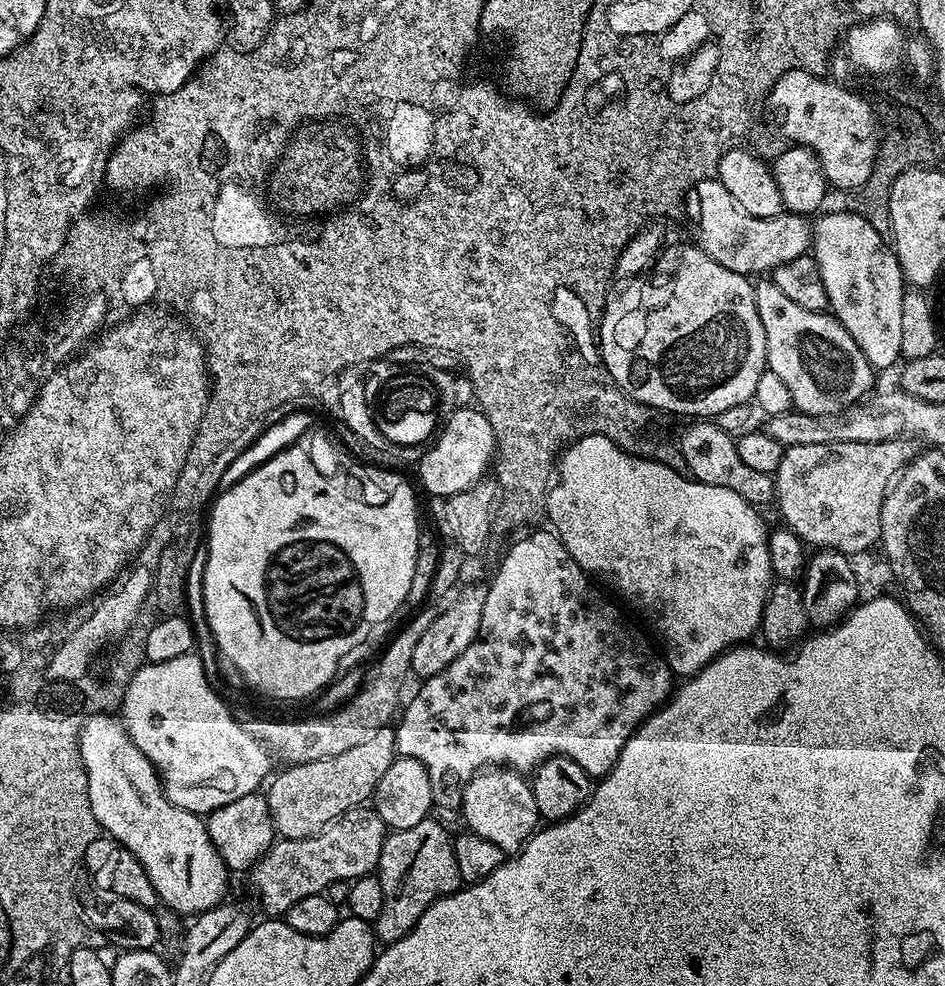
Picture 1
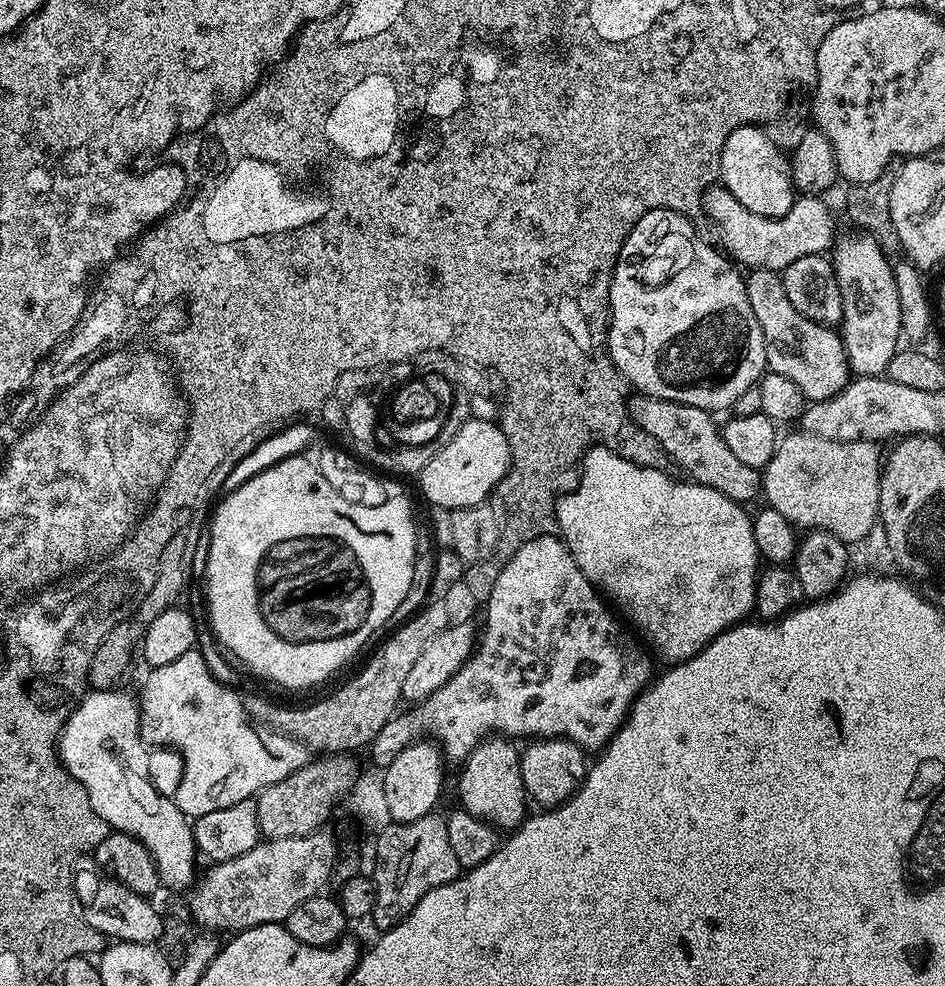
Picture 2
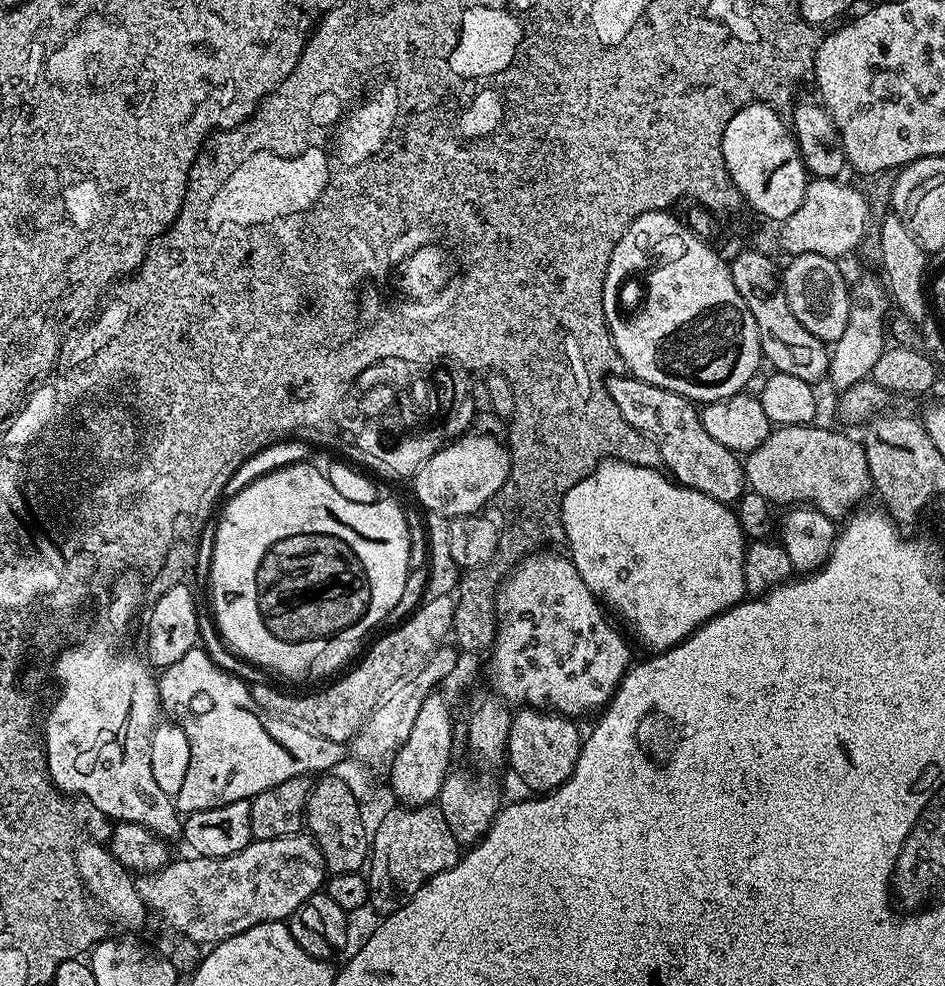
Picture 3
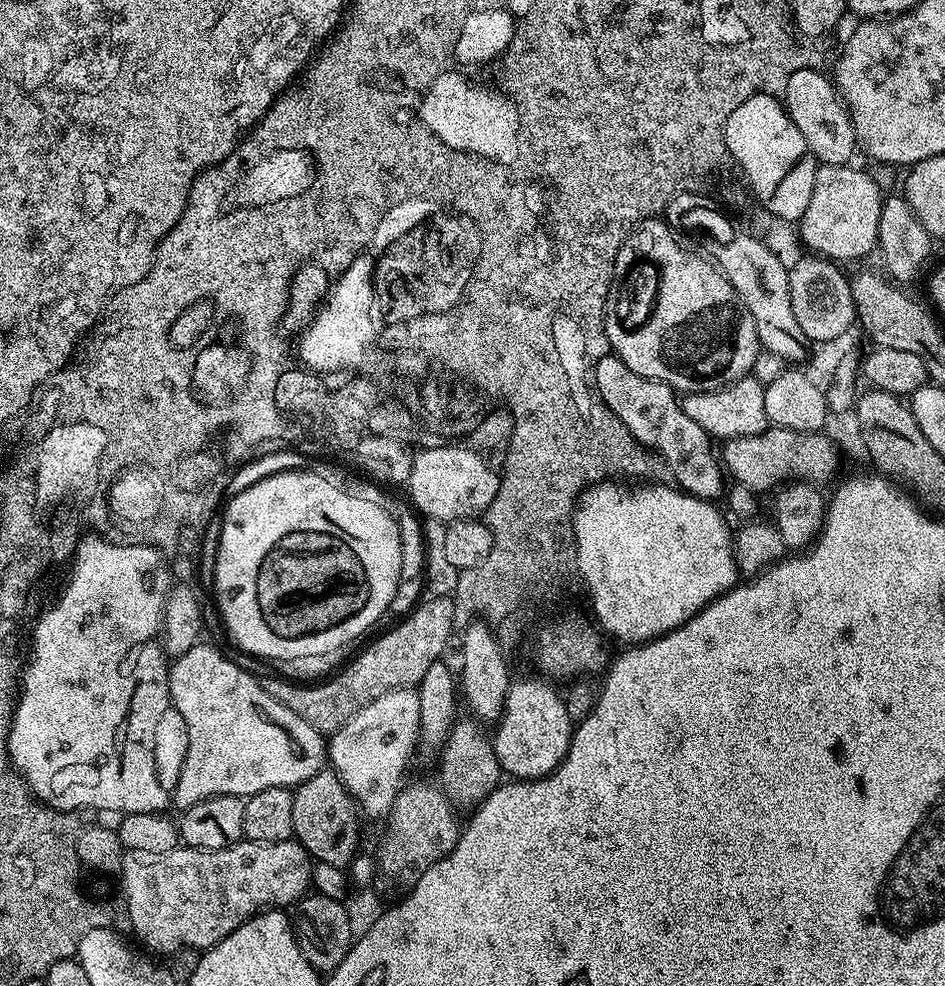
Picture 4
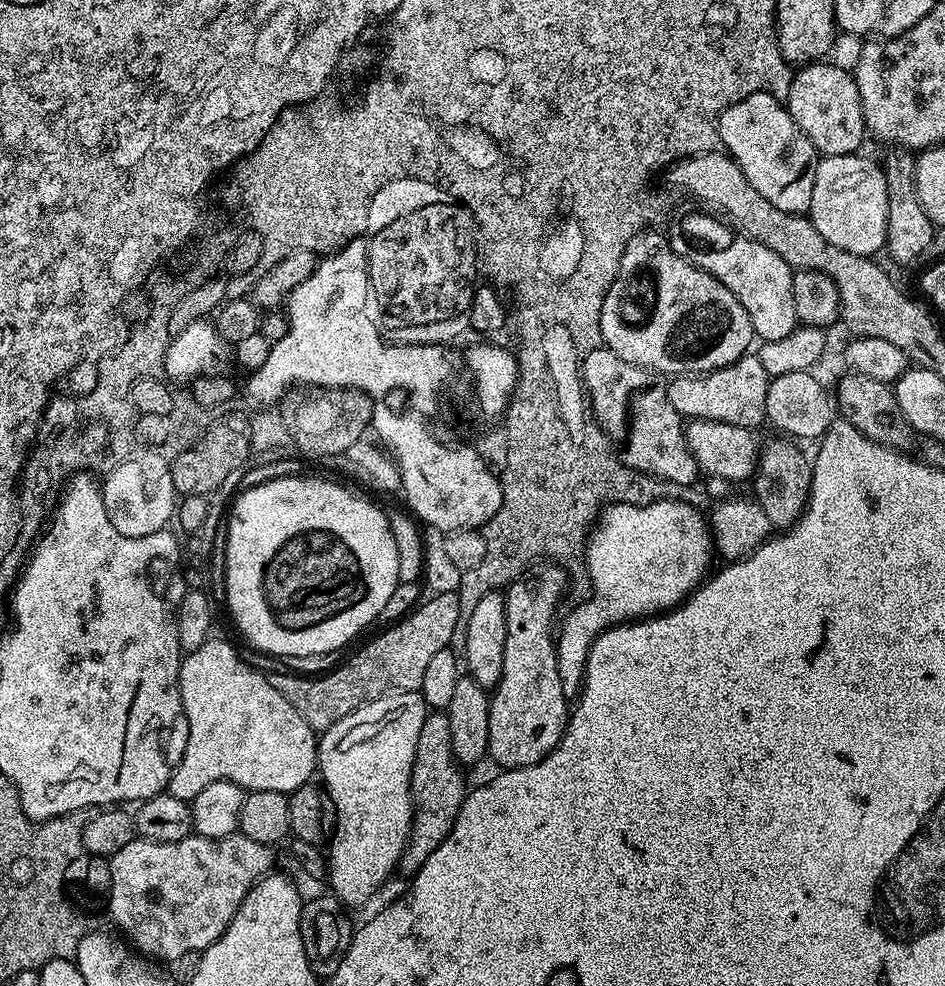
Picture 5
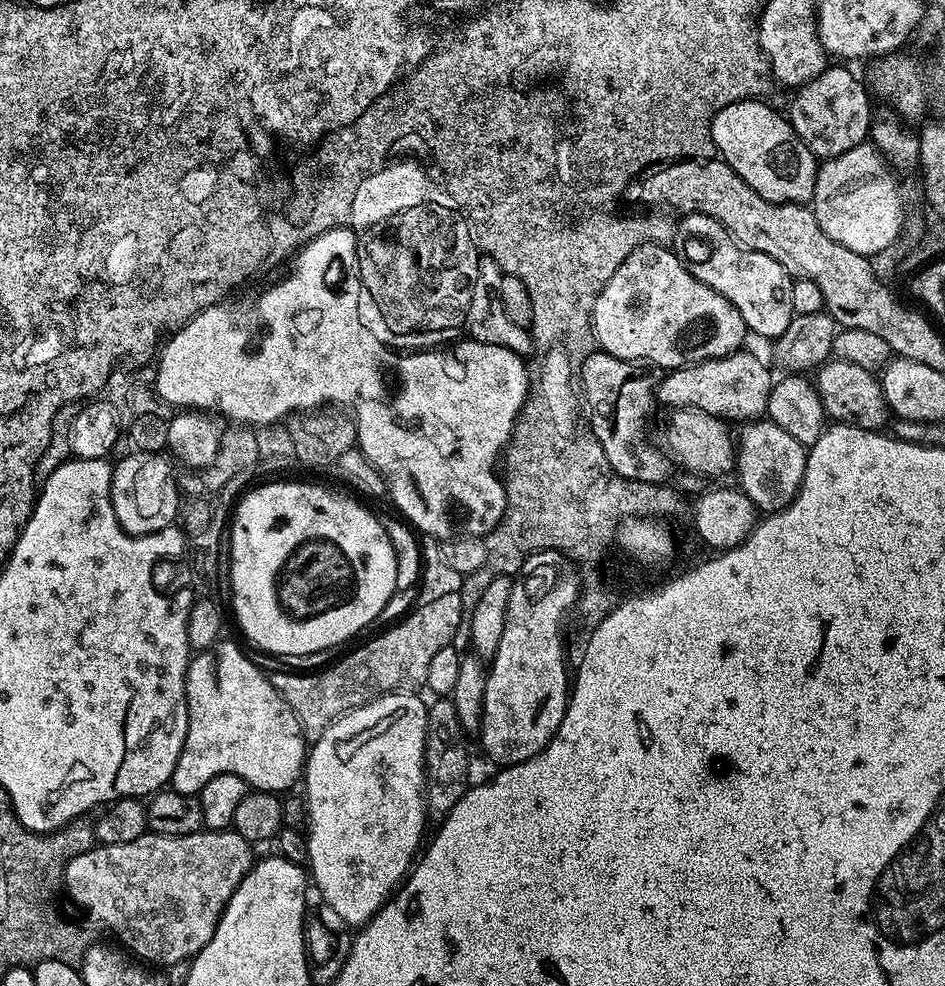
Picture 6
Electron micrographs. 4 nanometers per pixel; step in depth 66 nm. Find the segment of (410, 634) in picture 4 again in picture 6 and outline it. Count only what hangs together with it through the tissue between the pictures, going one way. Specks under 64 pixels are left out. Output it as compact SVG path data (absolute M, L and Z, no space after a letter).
M459 592L446 594L443 598L437 598L435 602L417 603L416 609L405 618L401 624L385 630L381 636L373 638L369 644L353 650L349 656L344 656L340 661L329 663L328 667L314 672L295 672L294 674L278 674L277 672L267 673L268 681L282 694L282 698L294 710L300 727L304 729L309 737L315 738L340 719L353 708L360 708L364 704L375 700L377 696L386 696L393 692L406 692L409 694L419 693L427 682L429 673L430 658L438 653L443 647L453 643L452 635L461 631L462 621L465 619L464 603Z

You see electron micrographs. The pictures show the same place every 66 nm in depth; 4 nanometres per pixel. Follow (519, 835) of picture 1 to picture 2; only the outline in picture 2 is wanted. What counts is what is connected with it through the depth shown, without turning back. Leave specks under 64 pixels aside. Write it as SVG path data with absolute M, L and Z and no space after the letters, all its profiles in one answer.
M485 738L480 745L463 761L460 772L460 800L465 811L497 829L515 830L529 815L529 797L524 790L520 752L508 738Z

